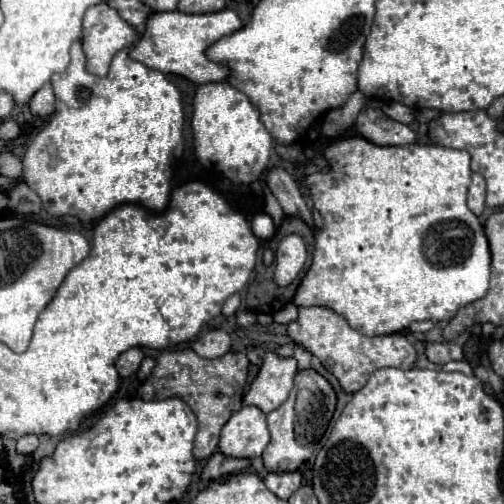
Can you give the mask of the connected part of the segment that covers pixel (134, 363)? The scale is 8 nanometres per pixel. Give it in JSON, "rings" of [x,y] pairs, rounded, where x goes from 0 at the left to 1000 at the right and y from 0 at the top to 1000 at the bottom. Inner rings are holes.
{"rings":[[[258,690],[250,694],[234,718],[230,718],[230,730],[234,730],[234,742],[238,746],[262,746],[270,742],[270,734],[278,730],[278,718],[286,714],[286,698],[278,690]]]}

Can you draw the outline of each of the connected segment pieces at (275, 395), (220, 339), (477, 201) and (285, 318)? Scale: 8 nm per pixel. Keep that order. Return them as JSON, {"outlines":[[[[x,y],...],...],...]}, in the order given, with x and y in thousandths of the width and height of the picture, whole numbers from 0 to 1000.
{"outlines":[[[[528,698],[524,722],[496,762],[496,774],[480,790],[480,802],[508,806],[524,821],[556,810],[579,774],[579,754],[587,746],[587,714],[556,710],[544,698]]],[[[417,655],[389,671],[377,687],[401,710],[433,710],[456,694],[456,667],[444,655]]],[[[937,345],[937,365],[929,373],[929,413],[952,429],[960,421],[960,397],[964,397],[964,361],[952,345]]],[[[575,599],[575,603],[567,603],[556,619],[548,619],[548,623],[544,623],[544,639],[556,639],[556,643],[575,643],[587,627],[591,627],[587,607]]]]}

